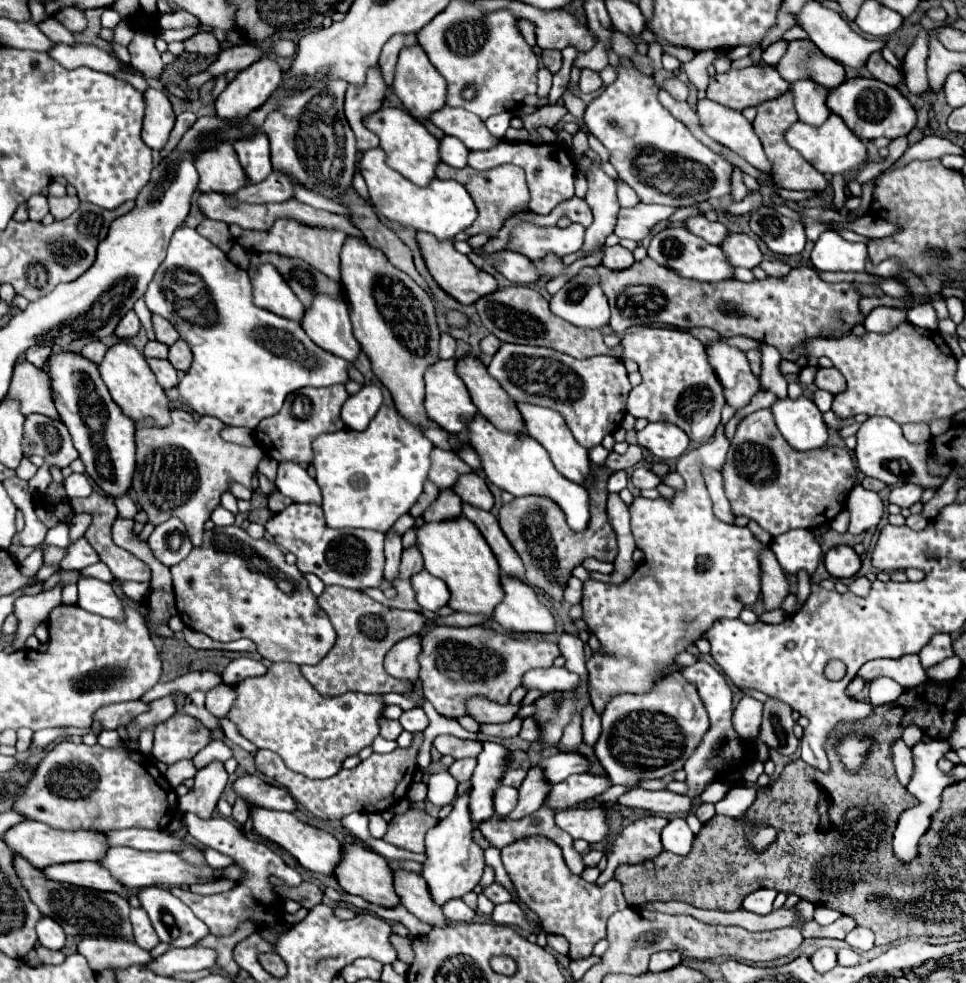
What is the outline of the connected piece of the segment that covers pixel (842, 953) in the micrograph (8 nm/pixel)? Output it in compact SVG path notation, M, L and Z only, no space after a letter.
M850 948L838 950L838 964L842 964L842 966L854 966L858 962L860 962L860 956L854 950L850 950Z

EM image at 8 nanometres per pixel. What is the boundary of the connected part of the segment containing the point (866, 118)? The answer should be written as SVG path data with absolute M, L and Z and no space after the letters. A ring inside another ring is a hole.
M852 78L828 90L826 106L838 114L860 140L874 140L880 136L900 138L906 136L916 124L916 112L910 102L892 86L874 78Z

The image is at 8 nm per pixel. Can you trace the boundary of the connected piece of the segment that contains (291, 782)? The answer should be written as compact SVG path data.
M414 734L414 744L410 748L396 748L390 754L372 754L360 766L352 770L340 770L336 776L326 780L310 780L288 769L284 762L280 762L278 754L268 750L258 750L256 766L270 780L286 786L286 790L298 800L298 804L304 806L308 812L312 812L316 818L342 820L350 812L364 812L364 814L382 812L394 806L398 800L402 800L414 780L416 754L420 744L422 744L422 734Z

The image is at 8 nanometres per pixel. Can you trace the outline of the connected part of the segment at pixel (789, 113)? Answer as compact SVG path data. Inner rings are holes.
M786 92L786 96L780 96L776 100L768 100L768 104L760 104L758 108L758 116L752 122L754 124L754 132L760 138L764 152L768 156L768 160L774 166L774 174L770 174L770 178L776 182L776 186L780 188L788 188L788 190L812 190L812 192L822 192L828 182L824 178L824 174L816 172L806 160L802 160L802 156L790 148L784 140L784 132L788 130L788 126L792 126L794 122L798 122L794 104L792 104L792 94Z

